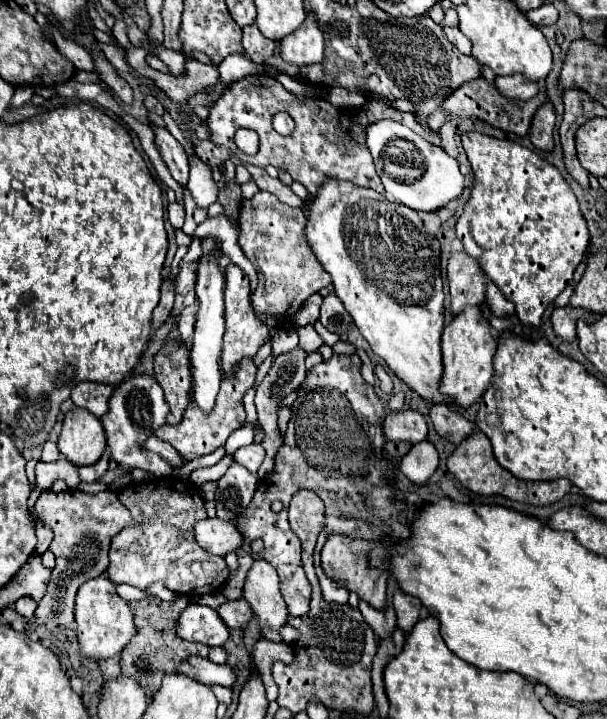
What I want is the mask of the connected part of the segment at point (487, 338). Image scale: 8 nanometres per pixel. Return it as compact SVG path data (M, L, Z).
M465 307L465 311L457 315L443 329L441 349L443 349L443 377L441 377L439 391L443 395L449 395L457 407L467 409L485 393L495 373L493 355L495 355L497 343L479 307Z

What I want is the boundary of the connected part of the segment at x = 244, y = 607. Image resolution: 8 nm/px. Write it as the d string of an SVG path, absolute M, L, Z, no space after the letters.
M245 599L227 601L217 609L217 613L221 615L221 619L229 629L239 629L239 631L243 631L253 619L253 611Z

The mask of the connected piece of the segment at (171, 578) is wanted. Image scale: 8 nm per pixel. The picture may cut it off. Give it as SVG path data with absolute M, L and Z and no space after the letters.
M177 477L149 479L145 483L131 483L119 491L119 501L129 509L141 527L125 527L111 541L107 577L113 583L127 583L141 591L161 581L167 589L179 595L195 595L207 589L207 593L219 591L229 577L229 569L223 557L209 555L195 541L193 527L205 519L205 507L199 487L191 481Z

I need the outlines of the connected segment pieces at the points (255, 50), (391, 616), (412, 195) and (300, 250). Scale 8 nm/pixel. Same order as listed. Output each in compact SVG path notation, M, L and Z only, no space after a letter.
M249 25L243 29L243 49L253 63L265 63L275 51L275 41L263 37L255 25Z
M359 601L359 611L361 611L363 619L369 623L369 627L375 631L375 637L379 641L391 637L391 633L395 631L395 611L393 611L393 607L387 607L385 611L377 611L377 609L369 607L365 601Z
M375 121L367 125L367 149L373 155L375 169L383 181L385 193L415 211L437 211L463 193L463 175L459 163L441 147L419 137L409 127L395 121Z
M259 191L251 199L241 201L239 245L259 273L259 285L253 291L251 301L261 323L267 323L269 317L281 323L291 323L295 313L313 293L331 285L331 275L327 275L305 243L305 223L303 209L283 205L275 195Z

